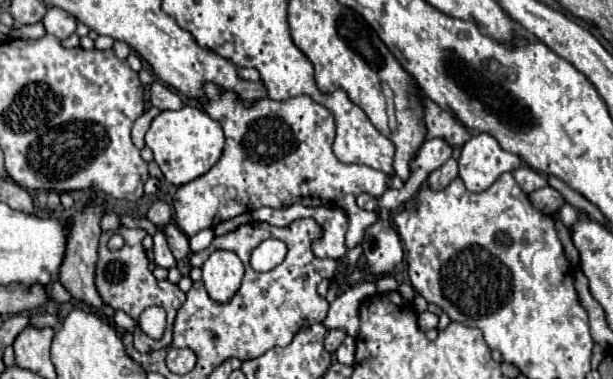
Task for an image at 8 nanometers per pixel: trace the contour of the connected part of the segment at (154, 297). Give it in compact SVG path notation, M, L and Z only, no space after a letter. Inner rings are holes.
M119 226L117 230L113 232L103 232L101 234L101 242L99 242L99 262L97 262L97 270L95 270L95 286L97 286L97 292L101 296L101 300L105 304L109 304L111 308L115 310L123 310L127 312L135 322L139 320L141 312L149 306L161 306L165 312L167 312L167 328L165 328L165 334L161 340L153 340L149 338L139 326L135 328L133 332L133 344L139 352L149 352L149 350L161 350L165 348L169 342L171 342L171 328L173 328L173 322L175 322L175 314L177 310L181 308L181 304L185 302L185 292L179 290L177 284L171 284L169 280L157 280L153 276L153 272L149 270L149 260L147 260L147 254L145 254L145 248L141 244L143 236L147 232L141 230L141 228L125 228L125 226ZM111 234L121 234L123 240L125 240L125 246L117 252L111 252L107 248L107 240Z

